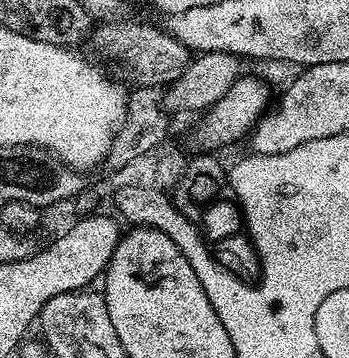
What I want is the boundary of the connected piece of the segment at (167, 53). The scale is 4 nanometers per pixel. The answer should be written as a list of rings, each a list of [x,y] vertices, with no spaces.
[[[128,21],[125,25],[116,25],[120,23],[104,23],[95,30],[94,38],[100,44],[100,49],[108,57],[117,57],[124,64],[124,69],[128,72],[128,77],[136,87],[167,87],[186,71],[186,67],[193,61],[193,54],[178,39],[169,35],[168,30],[163,27],[155,29],[152,25],[135,25],[134,22]]]

